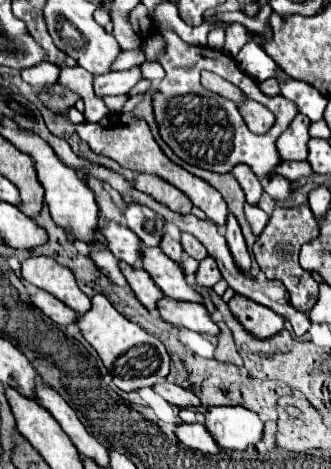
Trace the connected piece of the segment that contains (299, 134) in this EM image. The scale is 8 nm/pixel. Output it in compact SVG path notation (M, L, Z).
M297 115L285 133L277 139L277 153L283 161L305 161L307 159L307 141L309 141L309 119Z

